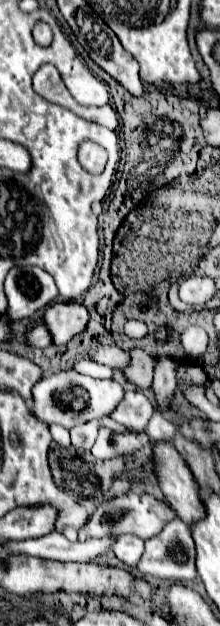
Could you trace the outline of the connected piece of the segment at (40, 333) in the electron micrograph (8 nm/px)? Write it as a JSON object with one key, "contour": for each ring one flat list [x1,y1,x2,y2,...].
{"contour":[[36,326,28,334,28,342,34,348,48,348,52,344,52,334,46,330,46,326]]}

